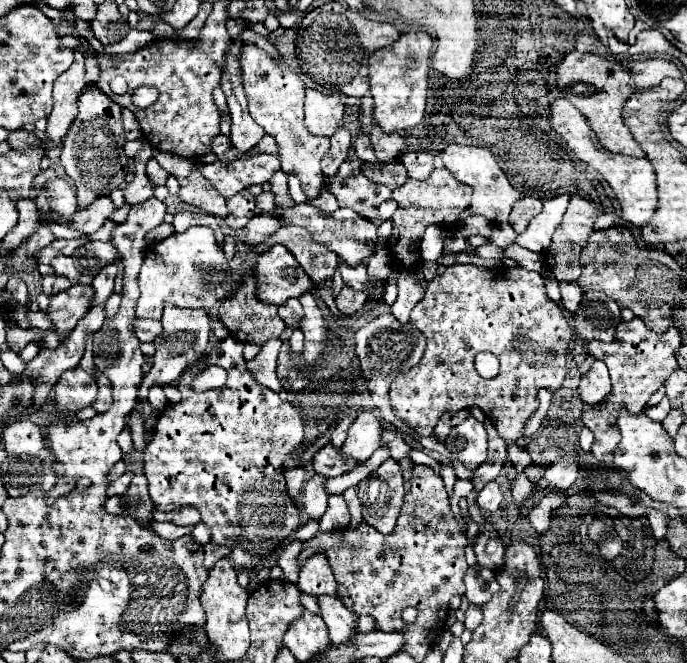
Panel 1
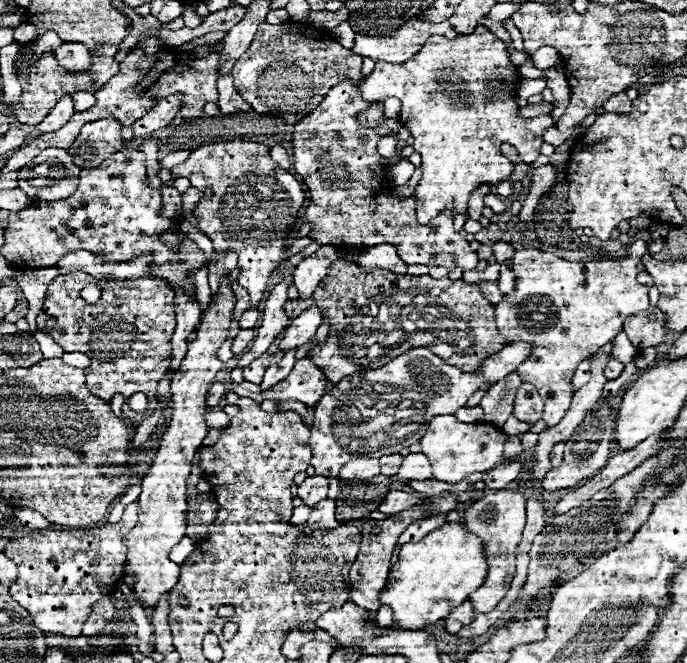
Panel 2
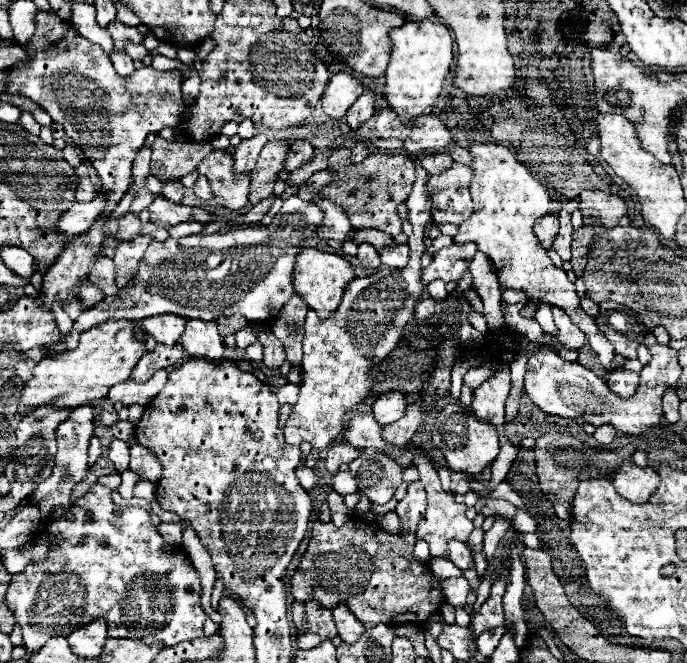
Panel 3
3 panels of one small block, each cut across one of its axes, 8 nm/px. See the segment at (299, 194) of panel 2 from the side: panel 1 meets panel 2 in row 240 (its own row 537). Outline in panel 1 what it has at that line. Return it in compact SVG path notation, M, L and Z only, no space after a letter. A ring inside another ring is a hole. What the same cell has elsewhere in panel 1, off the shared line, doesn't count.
M226 338L200 360L200 366L218 364L228 372L224 388L202 394L192 388L182 388L182 400L166 406L158 416L154 438L150 440L142 462L144 476L150 484L150 496L158 496L156 508L160 512L172 512L184 506L198 508L202 522L212 530L212 542L230 546L230 562L238 568L246 568L250 574L256 574L264 566L278 562L286 546L286 538L290 540L290 534L300 526L300 510L294 506L290 496L286 496L282 462L300 446L304 438L304 422L296 406L252 378L242 356L242 348L242 342Z

